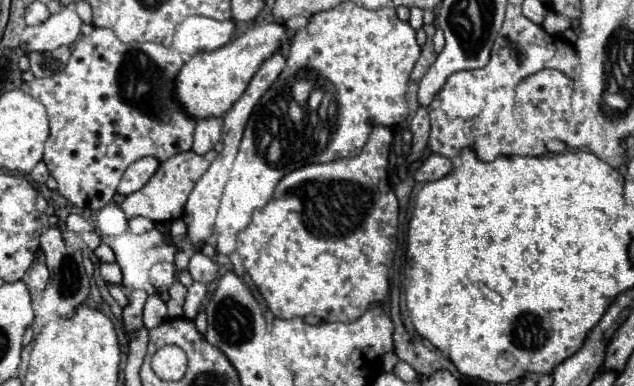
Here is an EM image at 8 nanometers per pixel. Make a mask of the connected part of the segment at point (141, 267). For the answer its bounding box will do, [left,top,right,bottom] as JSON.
[104,234,176,290]

